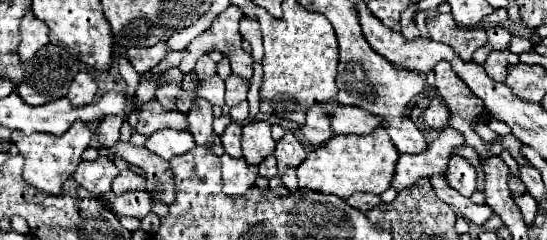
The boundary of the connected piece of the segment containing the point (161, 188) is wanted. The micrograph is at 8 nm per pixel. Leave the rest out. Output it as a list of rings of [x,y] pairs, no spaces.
[[[115,142],[115,146],[109,148],[109,156],[123,158],[129,164],[143,168],[146,173],[145,191],[165,204],[173,202],[173,172],[167,160],[161,160],[161,156],[147,148],[137,148],[131,142]]]

